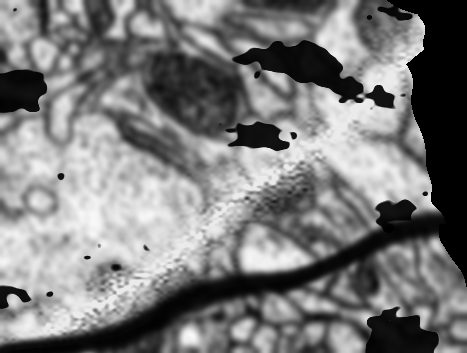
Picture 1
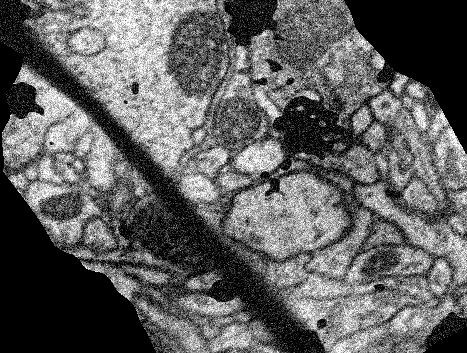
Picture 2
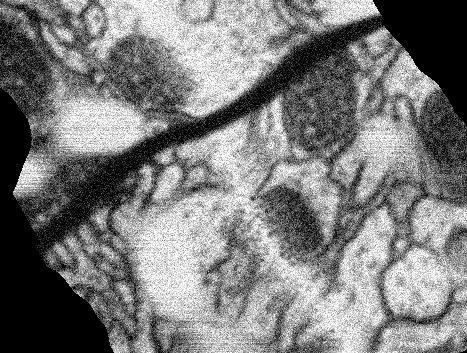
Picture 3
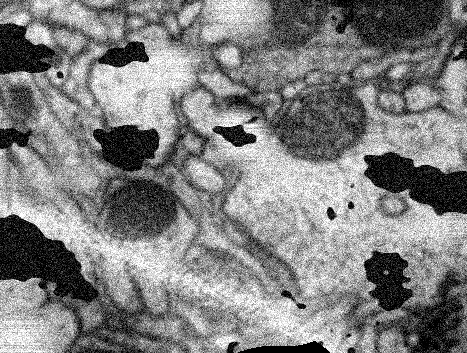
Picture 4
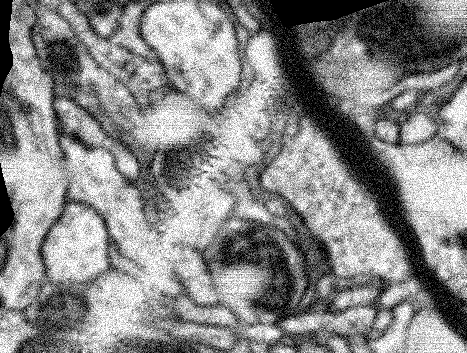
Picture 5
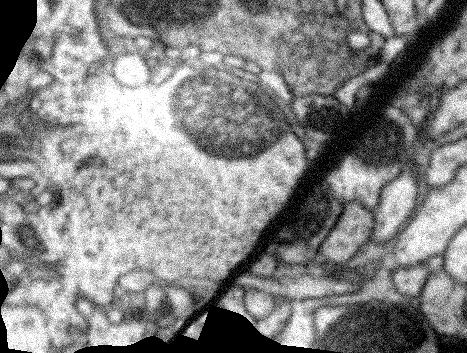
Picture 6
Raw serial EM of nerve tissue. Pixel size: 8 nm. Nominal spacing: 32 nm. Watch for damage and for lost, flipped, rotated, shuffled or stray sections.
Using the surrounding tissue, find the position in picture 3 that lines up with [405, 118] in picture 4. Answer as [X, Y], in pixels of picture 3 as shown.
[99, 2]

